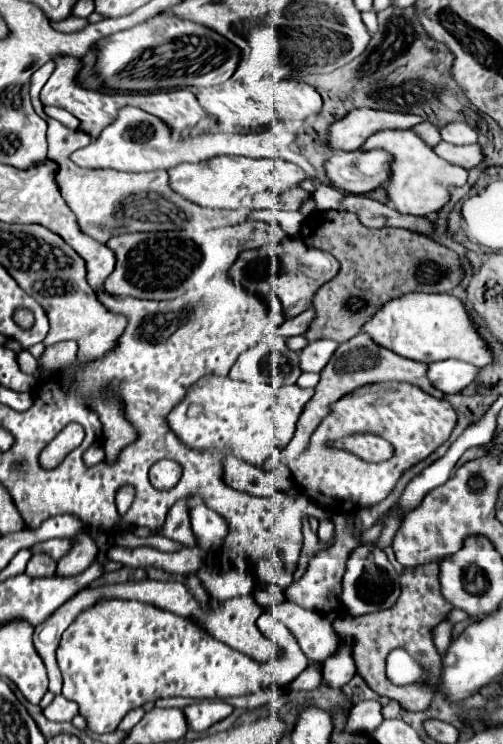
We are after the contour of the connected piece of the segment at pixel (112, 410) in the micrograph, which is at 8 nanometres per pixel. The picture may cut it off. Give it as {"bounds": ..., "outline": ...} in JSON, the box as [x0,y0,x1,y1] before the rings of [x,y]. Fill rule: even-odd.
{"bounds":[92,400,136,458],"outline":[[[94,400],[92,408],[100,414],[100,420],[104,424],[104,438],[102,446],[106,450],[106,458],[116,458],[120,454],[120,446],[130,444],[136,438],[134,428],[128,420],[122,416],[122,406],[118,406],[116,400]]]}

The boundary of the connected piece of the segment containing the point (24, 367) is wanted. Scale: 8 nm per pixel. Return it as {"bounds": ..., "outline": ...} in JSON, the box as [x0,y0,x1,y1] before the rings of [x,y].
{"bounds":[17,350,38,374],"outline":[[[24,350],[22,354],[18,354],[17,360],[22,372],[30,372],[30,374],[34,374],[34,370],[38,368],[38,360],[36,360],[28,350]]]}

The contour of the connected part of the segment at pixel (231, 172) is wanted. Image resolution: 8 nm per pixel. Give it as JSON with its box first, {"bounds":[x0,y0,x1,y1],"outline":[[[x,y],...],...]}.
{"bounds":[168,156,306,210],"outline":[[[216,156],[208,162],[184,162],[180,166],[174,166],[168,170],[168,184],[176,194],[182,198],[188,198],[190,202],[202,206],[202,208],[226,208],[236,210],[240,208],[242,198],[254,196],[256,192],[262,192],[266,188],[274,188],[276,192],[284,192],[288,188],[294,188],[300,180],[306,178],[306,172],[284,160],[254,160],[246,156]]]}

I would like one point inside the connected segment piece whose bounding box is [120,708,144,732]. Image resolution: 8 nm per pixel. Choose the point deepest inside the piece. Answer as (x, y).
(135, 716)

